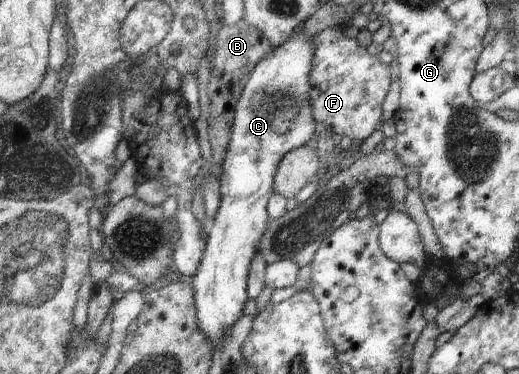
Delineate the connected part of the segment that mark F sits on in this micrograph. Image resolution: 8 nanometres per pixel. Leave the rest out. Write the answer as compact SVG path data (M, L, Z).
M327 27L311 39L316 46L311 71L311 102L315 120L320 125L318 133L325 127L330 134L362 141L376 129L384 129L388 117L384 111L384 97L391 82L389 66L336 27Z

